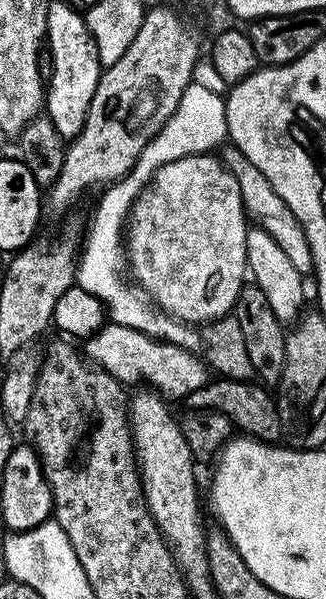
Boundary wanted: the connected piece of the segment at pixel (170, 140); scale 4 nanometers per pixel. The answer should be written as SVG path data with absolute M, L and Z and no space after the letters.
M189 84L185 87L181 103L177 103L177 111L168 119L165 127L161 127L161 131L145 147L145 151L141 151L131 172L102 190L103 198L95 209L91 230L88 233L86 230L85 240L77 258L77 284L89 291L89 295L97 295L97 299L103 301L114 324L133 327L145 335L155 337L159 341L168 341L177 347L192 351L202 350L203 339L194 324L170 317L148 297L147 292L136 287L125 276L125 226L131 204L139 198L140 191L151 182L151 176L161 166L194 153L210 154L215 150L213 148L219 144L222 146L227 140L227 102L224 94L214 93L207 85Z

